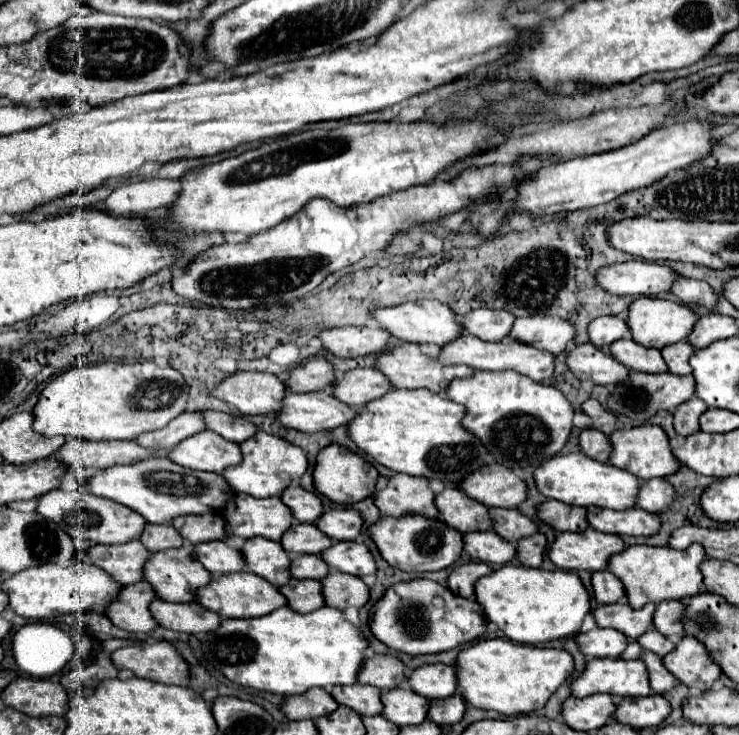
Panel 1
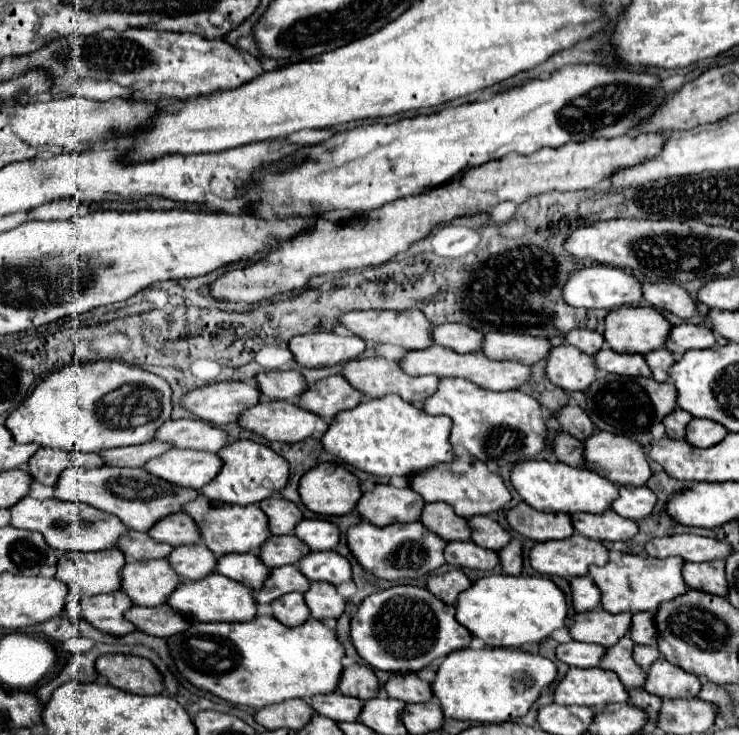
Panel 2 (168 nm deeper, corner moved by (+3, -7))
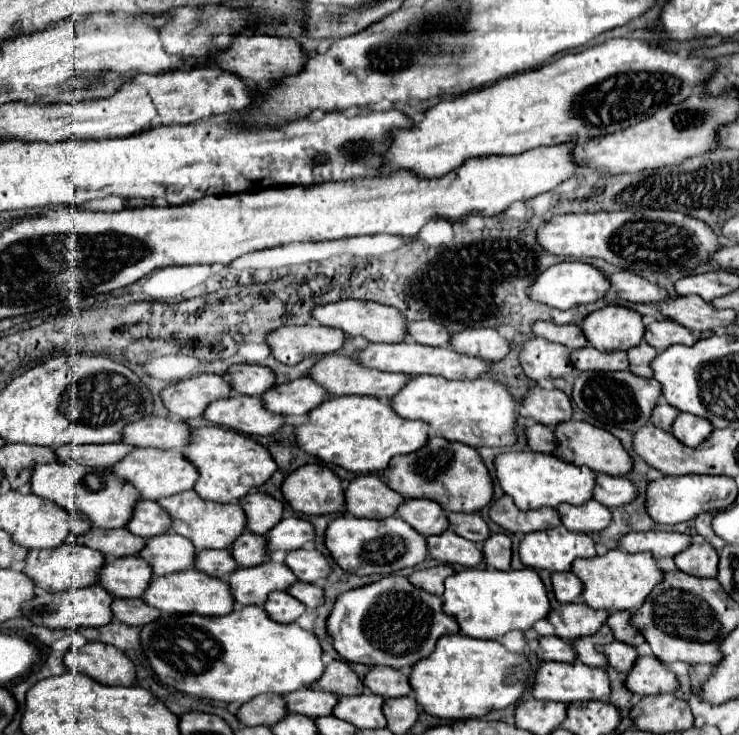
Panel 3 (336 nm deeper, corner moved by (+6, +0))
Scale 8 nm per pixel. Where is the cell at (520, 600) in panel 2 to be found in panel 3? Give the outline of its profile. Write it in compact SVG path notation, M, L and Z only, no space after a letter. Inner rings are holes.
M466 569L446 579L446 591L442 595L444 613L458 621L460 633L474 639L494 639L508 631L526 631L534 627L538 619L550 613L550 601L546 589L532 569L520 571L488 571L488 569Z

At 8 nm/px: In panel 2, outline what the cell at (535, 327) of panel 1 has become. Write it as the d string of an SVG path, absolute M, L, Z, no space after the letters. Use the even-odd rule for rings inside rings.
M489 332L483 342L483 352L493 360L517 360L535 364L547 358L553 344L547 338L517 334L517 332Z

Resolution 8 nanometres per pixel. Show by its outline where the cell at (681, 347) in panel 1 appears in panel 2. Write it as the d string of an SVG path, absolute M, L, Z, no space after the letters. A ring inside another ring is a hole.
M661 348L661 350L645 354L645 360L647 360L655 380L659 380L659 382L667 382L669 380L667 370L671 368L671 364L675 364L675 354L667 352L667 348Z

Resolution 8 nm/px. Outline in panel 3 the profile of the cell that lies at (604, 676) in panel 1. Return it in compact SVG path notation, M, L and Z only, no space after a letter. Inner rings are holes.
M544 661L540 663L534 685L530 689L534 699L540 701L556 701L556 703L574 703L574 701L592 701L602 699L608 701L610 697L610 681L604 669L588 667L582 663L556 663L556 661Z

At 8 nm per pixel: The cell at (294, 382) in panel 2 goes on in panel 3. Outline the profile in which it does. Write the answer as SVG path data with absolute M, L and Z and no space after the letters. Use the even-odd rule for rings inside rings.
M230 365L228 367L230 387L240 395L260 397L266 389L274 385L274 373L264 365Z

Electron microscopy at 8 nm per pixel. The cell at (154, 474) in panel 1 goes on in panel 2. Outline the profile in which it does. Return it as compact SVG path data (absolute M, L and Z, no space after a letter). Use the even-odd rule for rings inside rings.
M67 468L57 486L55 486L55 498L59 500L71 500L79 504L91 504L93 508L111 512L123 520L123 524L129 530L149 532L151 526L155 526L159 520L163 520L169 514L183 512L183 504L189 504L191 500L197 500L201 492L193 488L179 488L167 480L159 480L151 476L145 468Z

